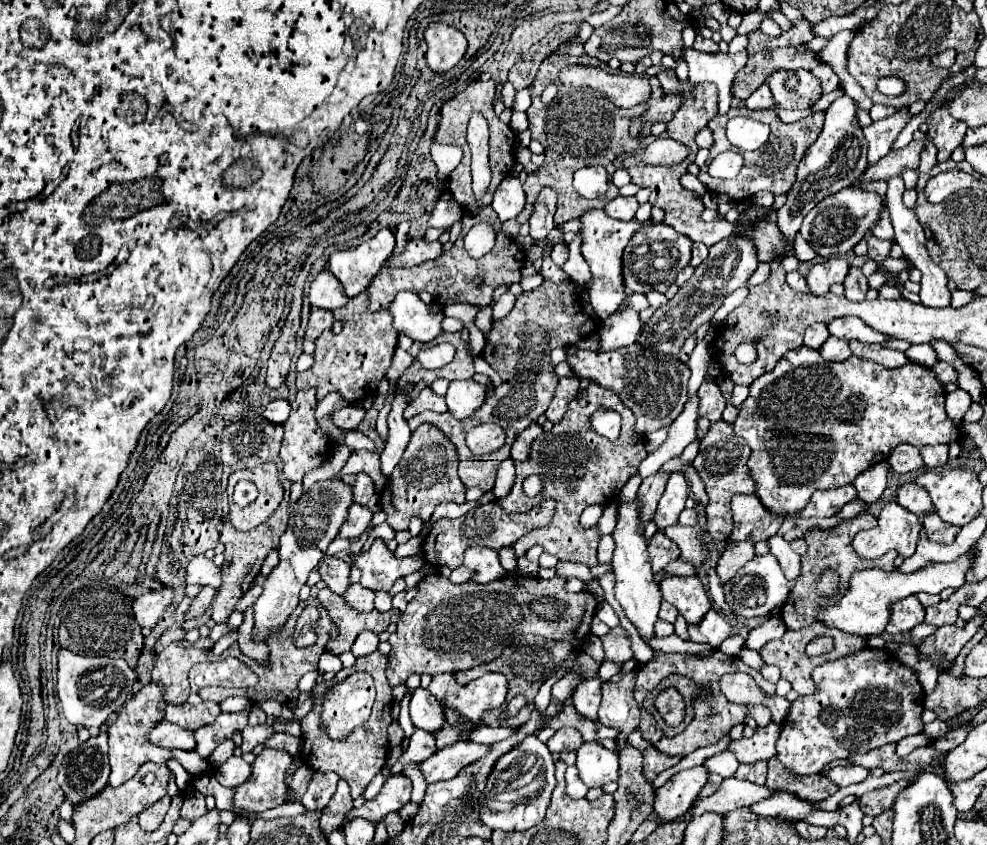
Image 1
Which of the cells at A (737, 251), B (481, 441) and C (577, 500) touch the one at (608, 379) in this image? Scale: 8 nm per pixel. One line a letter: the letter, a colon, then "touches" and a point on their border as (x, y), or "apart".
A: touches (655, 349)
B: apart
C: touches (624, 405)

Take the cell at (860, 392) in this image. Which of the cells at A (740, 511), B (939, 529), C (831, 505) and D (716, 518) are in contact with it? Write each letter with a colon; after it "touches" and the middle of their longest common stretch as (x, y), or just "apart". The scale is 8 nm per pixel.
A: touches (767, 509)
B: apart
C: touches (820, 489)
D: touches (748, 458)

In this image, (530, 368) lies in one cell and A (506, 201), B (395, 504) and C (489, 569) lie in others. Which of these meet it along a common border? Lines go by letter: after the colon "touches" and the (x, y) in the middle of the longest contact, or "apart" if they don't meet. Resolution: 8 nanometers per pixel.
A: apart
B: touches (452, 445)
C: apart

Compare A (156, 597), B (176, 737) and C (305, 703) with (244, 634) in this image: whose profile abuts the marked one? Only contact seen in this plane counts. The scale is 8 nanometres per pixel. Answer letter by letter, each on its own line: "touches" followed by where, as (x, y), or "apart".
A: apart
B: apart
C: apart

